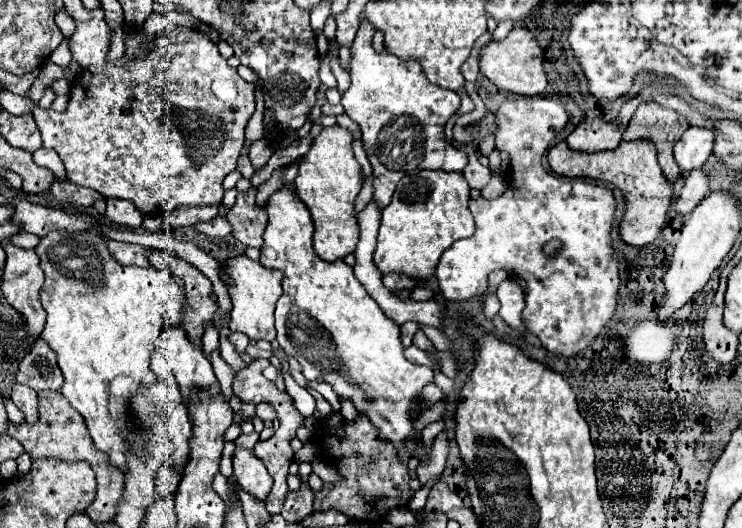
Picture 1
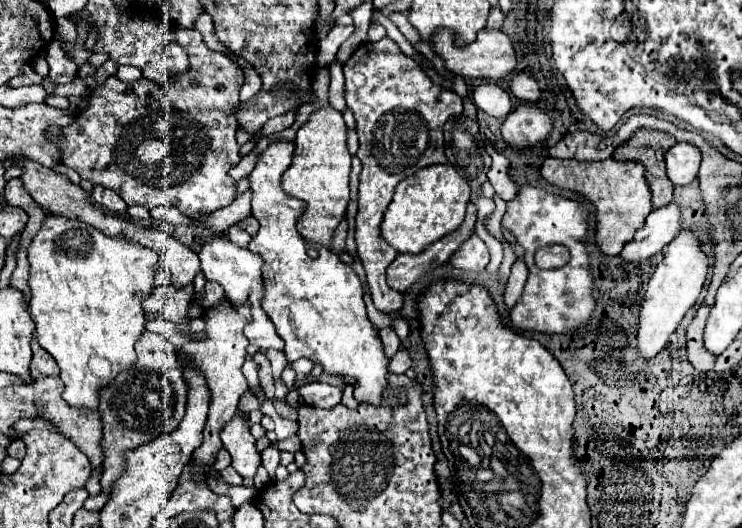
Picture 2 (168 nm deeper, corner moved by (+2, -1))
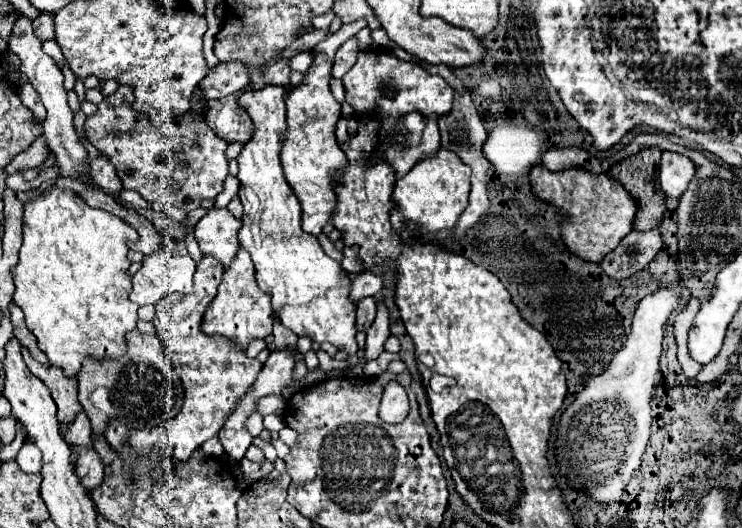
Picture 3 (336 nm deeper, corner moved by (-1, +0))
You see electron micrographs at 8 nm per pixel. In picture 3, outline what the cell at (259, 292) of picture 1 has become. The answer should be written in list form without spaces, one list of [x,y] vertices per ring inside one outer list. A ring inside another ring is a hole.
[[[211,208],[195,226],[195,238],[199,242],[199,248],[203,254],[211,254],[215,256],[223,266],[229,266],[233,256],[237,256],[237,250],[239,250],[239,232],[241,228],[241,220],[237,220],[227,208]]]

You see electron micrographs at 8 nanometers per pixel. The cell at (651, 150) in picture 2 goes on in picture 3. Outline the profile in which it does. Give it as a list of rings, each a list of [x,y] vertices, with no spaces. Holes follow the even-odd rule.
[[[651,148],[651,150],[645,150],[645,152],[639,152],[635,156],[629,156],[625,160],[621,160],[619,164],[615,164],[607,174],[615,180],[619,180],[625,190],[637,200],[637,216],[635,216],[635,222],[633,222],[633,230],[637,232],[647,232],[649,228],[655,228],[661,224],[663,220],[663,212],[665,212],[665,194],[657,188],[657,178],[655,178],[655,172],[657,172],[657,164],[659,164],[659,158],[661,158],[661,150],[657,148]]]

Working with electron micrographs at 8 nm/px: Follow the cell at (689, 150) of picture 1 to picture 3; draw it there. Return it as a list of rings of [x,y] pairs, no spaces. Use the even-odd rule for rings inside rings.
[[[663,152],[659,162],[657,184],[665,196],[679,198],[687,190],[693,174],[695,166],[687,156],[677,152]]]

